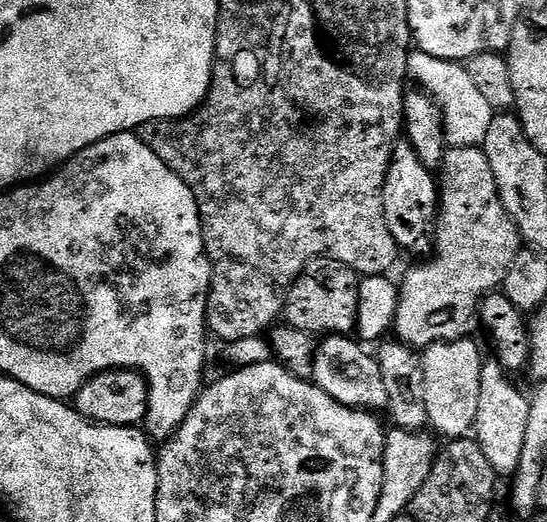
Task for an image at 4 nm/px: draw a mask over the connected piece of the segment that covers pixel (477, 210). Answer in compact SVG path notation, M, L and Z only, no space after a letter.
M450 147L443 161L444 172L445 178L439 184L435 251L428 258L417 262L406 274L405 281L400 281L399 284L401 301L397 308L395 332L398 332L398 339L402 343L414 350L424 350L444 340L472 337L473 327L476 329L479 324L481 303L490 292L496 292L504 285L507 270L515 254L523 247L519 230L501 201L495 174L484 147Z

